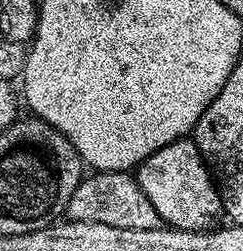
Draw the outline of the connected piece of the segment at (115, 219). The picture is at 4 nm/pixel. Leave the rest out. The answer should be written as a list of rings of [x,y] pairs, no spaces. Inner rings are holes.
[[[94,171],[87,174],[72,193],[65,214],[71,220],[116,225],[116,229],[156,229],[163,226],[162,216],[158,214],[157,209],[152,205],[152,201],[148,201],[148,197],[140,189],[137,178],[125,171]]]

